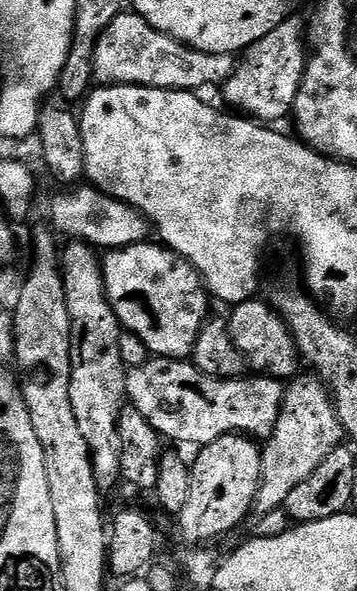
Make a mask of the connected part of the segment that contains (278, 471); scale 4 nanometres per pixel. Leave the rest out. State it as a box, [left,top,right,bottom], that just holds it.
[254,379,341,516]

